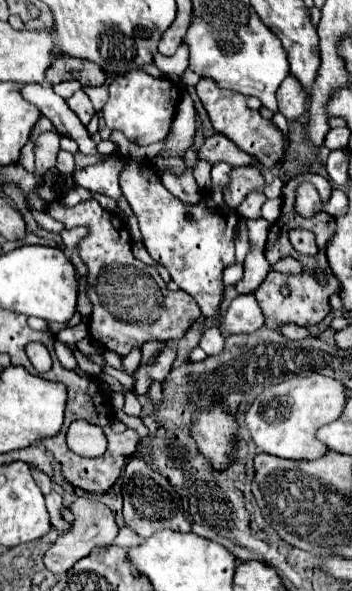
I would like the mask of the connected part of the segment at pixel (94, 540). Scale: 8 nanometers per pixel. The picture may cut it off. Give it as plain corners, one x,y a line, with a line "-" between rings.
92,495
78,497
74,503
68,505
68,509
74,515
74,521
70,523
70,529
66,533
62,533
56,539
56,543
44,555
46,569
56,573
56,575
66,573
76,561
80,561
82,557
90,555
92,549
96,549
98,545
112,545
116,535
118,535
118,525
114,521
114,513
106,505
102,505
96,497
92,497

